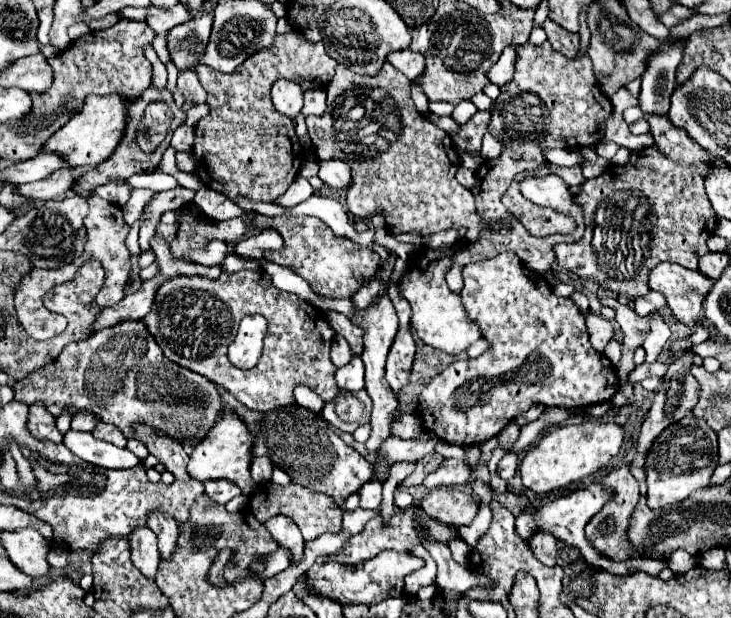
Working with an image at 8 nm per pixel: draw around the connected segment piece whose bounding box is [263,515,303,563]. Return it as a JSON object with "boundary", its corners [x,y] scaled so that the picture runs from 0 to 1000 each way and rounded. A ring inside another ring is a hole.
{"boundary":[[[376,833],[360,850],[384,885],[398,888],[401,911],[406,911],[415,898],[415,869],[409,862],[409,853],[395,837],[387,837],[387,833]]]}

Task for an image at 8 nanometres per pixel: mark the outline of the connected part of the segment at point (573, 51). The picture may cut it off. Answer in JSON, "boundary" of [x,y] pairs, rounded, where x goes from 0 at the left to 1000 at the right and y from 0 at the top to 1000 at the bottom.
{"boundary":[[[751,31],[746,34],[743,47],[746,47],[746,53],[751,60],[751,70],[756,73],[759,83],[770,86],[776,95],[789,95],[792,92],[792,57],[789,53],[778,53]]]}

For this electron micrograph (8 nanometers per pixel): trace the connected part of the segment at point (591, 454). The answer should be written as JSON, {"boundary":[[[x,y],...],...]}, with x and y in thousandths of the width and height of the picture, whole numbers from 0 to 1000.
{"boundary":[[[808,678],[792,688],[770,688],[754,694],[715,739],[713,746],[715,785],[732,798],[754,798],[828,759],[833,746],[844,739],[847,723],[852,717],[852,701],[855,701],[852,688],[847,688],[844,681],[825,678]]]}

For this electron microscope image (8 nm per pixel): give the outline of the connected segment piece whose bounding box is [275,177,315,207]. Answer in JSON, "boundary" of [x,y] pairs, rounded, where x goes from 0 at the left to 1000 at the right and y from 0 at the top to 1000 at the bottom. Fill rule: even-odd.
{"boundary":[[[406,286],[406,290],[398,296],[398,303],[393,306],[390,319],[382,319],[376,328],[379,328],[379,332],[387,332],[387,335],[401,335],[401,332],[423,322],[428,312],[431,312],[431,306],[425,303],[425,296],[423,296],[417,286]]]}

